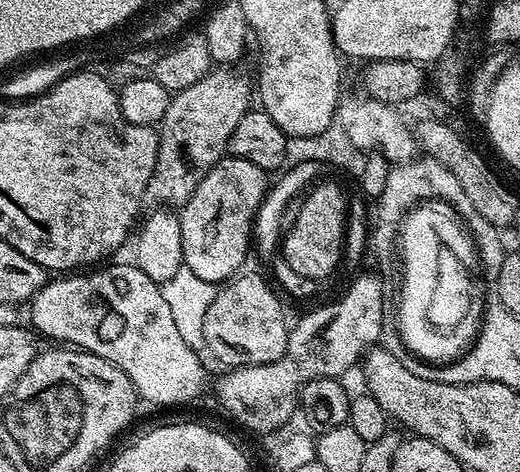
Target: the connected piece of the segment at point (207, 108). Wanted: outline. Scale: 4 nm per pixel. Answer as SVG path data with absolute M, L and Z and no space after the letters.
M214 69L206 73L203 81L195 81L195 85L176 92L167 105L167 113L163 113L157 137L157 160L153 176L147 181L145 199L153 202L157 209L180 209L195 193L199 181L207 177L214 165L220 163L229 146L229 139L235 133L235 125L250 110L249 91L251 95L251 79L245 75L236 75L233 69Z

